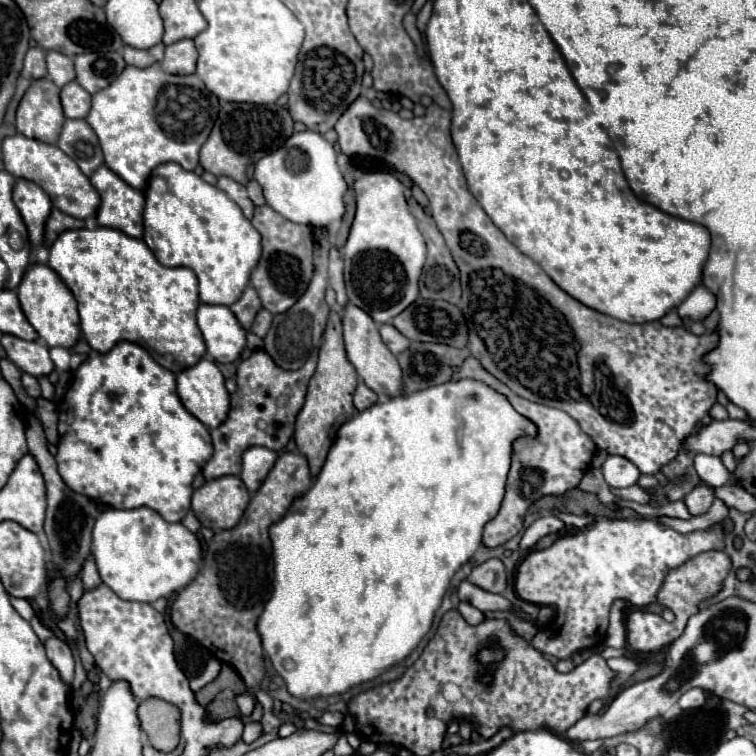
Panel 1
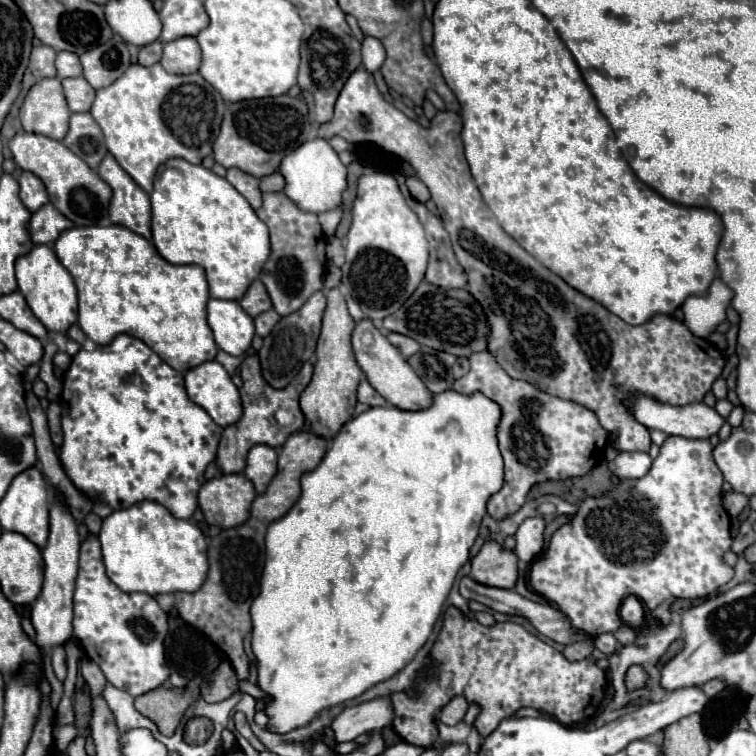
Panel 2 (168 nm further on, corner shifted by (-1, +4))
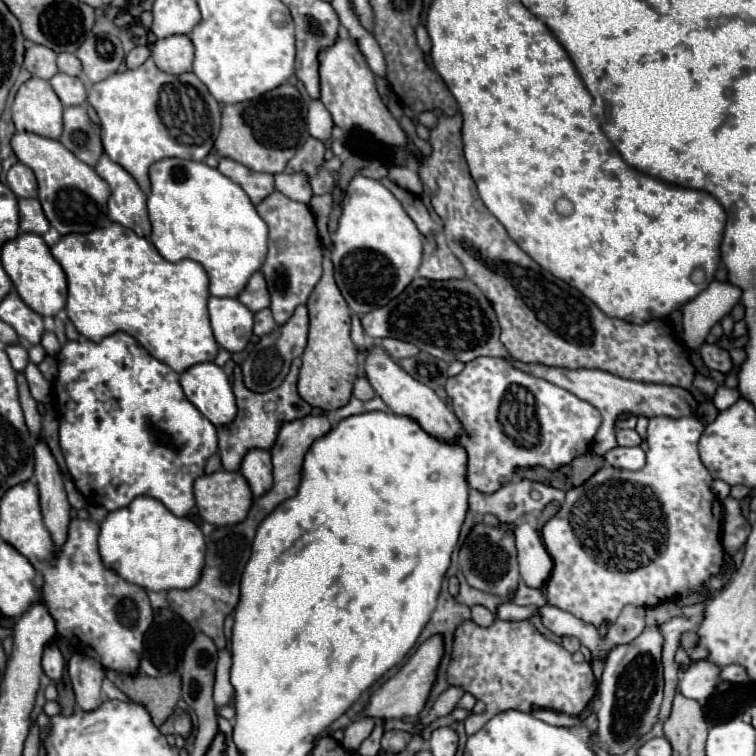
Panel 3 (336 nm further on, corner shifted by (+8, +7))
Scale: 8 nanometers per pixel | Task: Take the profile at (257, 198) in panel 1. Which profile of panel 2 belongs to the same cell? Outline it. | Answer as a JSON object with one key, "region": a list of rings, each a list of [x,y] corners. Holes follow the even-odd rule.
{"region":[[[273,173],[273,175],[267,175],[261,179],[261,191],[267,193],[267,191],[283,191],[285,187],[285,179],[281,173]]]}

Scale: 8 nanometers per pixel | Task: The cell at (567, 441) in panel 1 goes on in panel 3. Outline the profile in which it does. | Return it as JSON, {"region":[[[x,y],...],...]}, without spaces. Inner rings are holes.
{"region":[[[480,356],[464,370],[448,378],[446,394],[464,430],[462,444],[468,450],[468,484],[482,494],[494,494],[510,482],[516,468],[544,466],[558,470],[590,450],[602,424],[600,412],[586,400],[556,384],[516,370],[504,358]]]}

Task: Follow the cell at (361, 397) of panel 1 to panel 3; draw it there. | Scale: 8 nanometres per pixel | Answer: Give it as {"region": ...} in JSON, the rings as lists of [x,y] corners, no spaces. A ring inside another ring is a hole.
{"region":[[[360,376],[354,384],[354,390],[352,390],[352,396],[358,398],[358,400],[372,400],[376,394],[372,390],[372,386],[368,384],[368,380],[364,376]]]}

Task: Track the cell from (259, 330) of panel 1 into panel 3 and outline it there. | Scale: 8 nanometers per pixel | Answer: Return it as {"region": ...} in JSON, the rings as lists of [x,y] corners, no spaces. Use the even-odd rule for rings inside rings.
{"region":[[[264,308],[260,312],[254,314],[254,334],[256,336],[264,336],[268,332],[272,332],[272,328],[276,328],[276,322],[272,318],[270,308]]]}

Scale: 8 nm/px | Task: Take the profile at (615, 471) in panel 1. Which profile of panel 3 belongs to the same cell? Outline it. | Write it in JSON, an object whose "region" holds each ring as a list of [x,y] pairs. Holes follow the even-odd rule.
{"region":[[[612,448],[606,456],[604,456],[606,464],[616,466],[616,468],[624,468],[624,470],[640,470],[644,466],[646,454],[644,450],[638,448]]]}

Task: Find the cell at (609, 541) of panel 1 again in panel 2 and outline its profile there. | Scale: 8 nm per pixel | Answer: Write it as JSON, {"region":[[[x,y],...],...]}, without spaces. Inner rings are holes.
{"region":[[[669,435],[645,477],[635,481],[621,479],[605,493],[607,497],[585,497],[575,517],[553,533],[549,549],[533,563],[533,589],[557,605],[577,629],[597,637],[621,627],[619,607],[629,595],[635,595],[647,611],[653,611],[669,599],[707,597],[731,581],[733,567],[723,561],[723,555],[731,549],[729,515],[725,517],[721,503],[723,475],[709,447],[709,439]]]}

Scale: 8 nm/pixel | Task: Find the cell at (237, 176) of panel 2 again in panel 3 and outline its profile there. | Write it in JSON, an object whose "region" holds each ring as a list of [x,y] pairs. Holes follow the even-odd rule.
{"region":[[[220,158],[220,166],[218,170],[230,178],[232,182],[236,182],[252,200],[252,204],[258,204],[260,200],[264,200],[268,194],[274,192],[274,184],[272,184],[272,174],[262,174],[262,172],[254,172],[234,160],[228,158]]]}

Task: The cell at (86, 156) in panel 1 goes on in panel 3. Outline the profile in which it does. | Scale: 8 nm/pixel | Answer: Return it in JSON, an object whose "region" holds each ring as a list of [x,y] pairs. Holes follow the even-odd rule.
{"region":[[[84,106],[64,108],[64,132],[60,142],[88,166],[94,166],[102,154],[100,128],[90,120]]]}

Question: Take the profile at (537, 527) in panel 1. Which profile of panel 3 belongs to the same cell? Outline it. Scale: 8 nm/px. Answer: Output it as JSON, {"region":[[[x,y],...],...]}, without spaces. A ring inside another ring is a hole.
{"region":[[[520,522],[514,528],[516,536],[516,550],[518,550],[518,564],[520,564],[520,576],[522,580],[532,586],[540,588],[552,570],[552,558],[548,556],[540,534],[528,524]]]}

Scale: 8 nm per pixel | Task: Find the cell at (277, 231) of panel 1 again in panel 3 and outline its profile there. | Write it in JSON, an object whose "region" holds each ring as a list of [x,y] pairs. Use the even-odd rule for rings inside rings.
{"region":[[[272,192],[258,206],[256,212],[268,224],[268,256],[260,268],[266,278],[270,292],[270,310],[274,314],[276,324],[284,324],[298,304],[306,304],[310,292],[322,278],[322,244],[318,240],[318,228],[314,214],[308,204],[294,202],[286,198],[282,192]]]}

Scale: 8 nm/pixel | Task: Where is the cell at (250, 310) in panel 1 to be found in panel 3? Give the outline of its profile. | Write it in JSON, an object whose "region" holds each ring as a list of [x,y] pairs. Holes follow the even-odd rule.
{"region":[[[260,272],[252,274],[250,282],[246,284],[246,288],[242,290],[242,294],[238,296],[238,300],[250,310],[250,312],[258,312],[262,308],[270,306],[270,296],[264,284],[264,276]]]}

